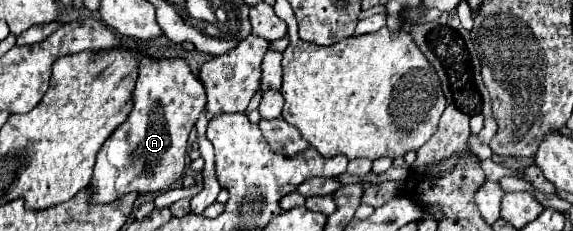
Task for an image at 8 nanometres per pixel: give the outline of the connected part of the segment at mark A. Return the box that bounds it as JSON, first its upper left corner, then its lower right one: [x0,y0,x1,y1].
[91,56,207,204]

